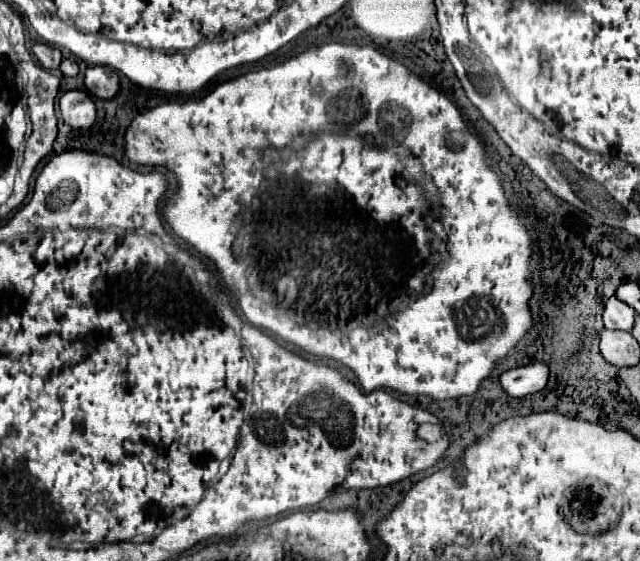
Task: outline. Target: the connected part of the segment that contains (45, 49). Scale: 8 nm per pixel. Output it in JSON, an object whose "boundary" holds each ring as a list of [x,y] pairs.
{"boundary":[[[34,44],[32,52],[34,52],[34,56],[38,58],[38,62],[40,62],[46,70],[54,70],[54,72],[58,70],[60,60],[62,60],[62,54],[60,54],[58,48],[48,46],[48,44]]]}

